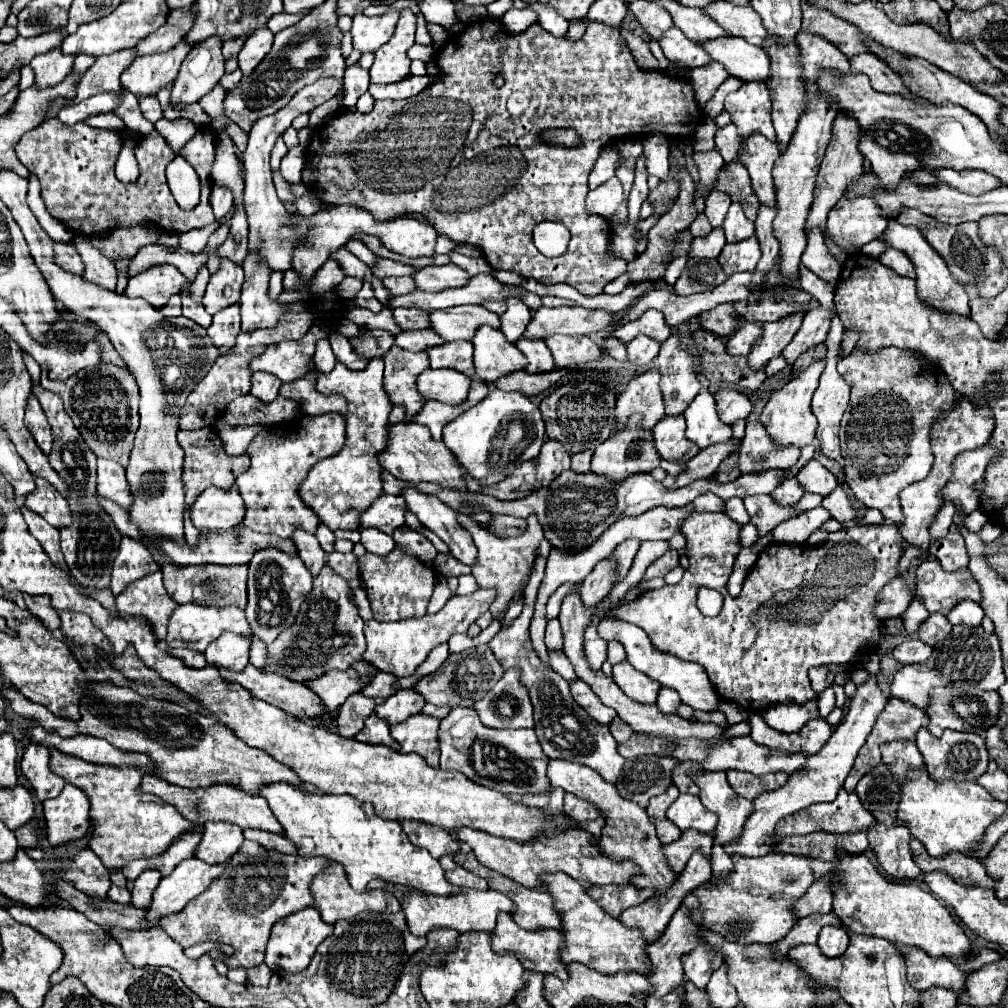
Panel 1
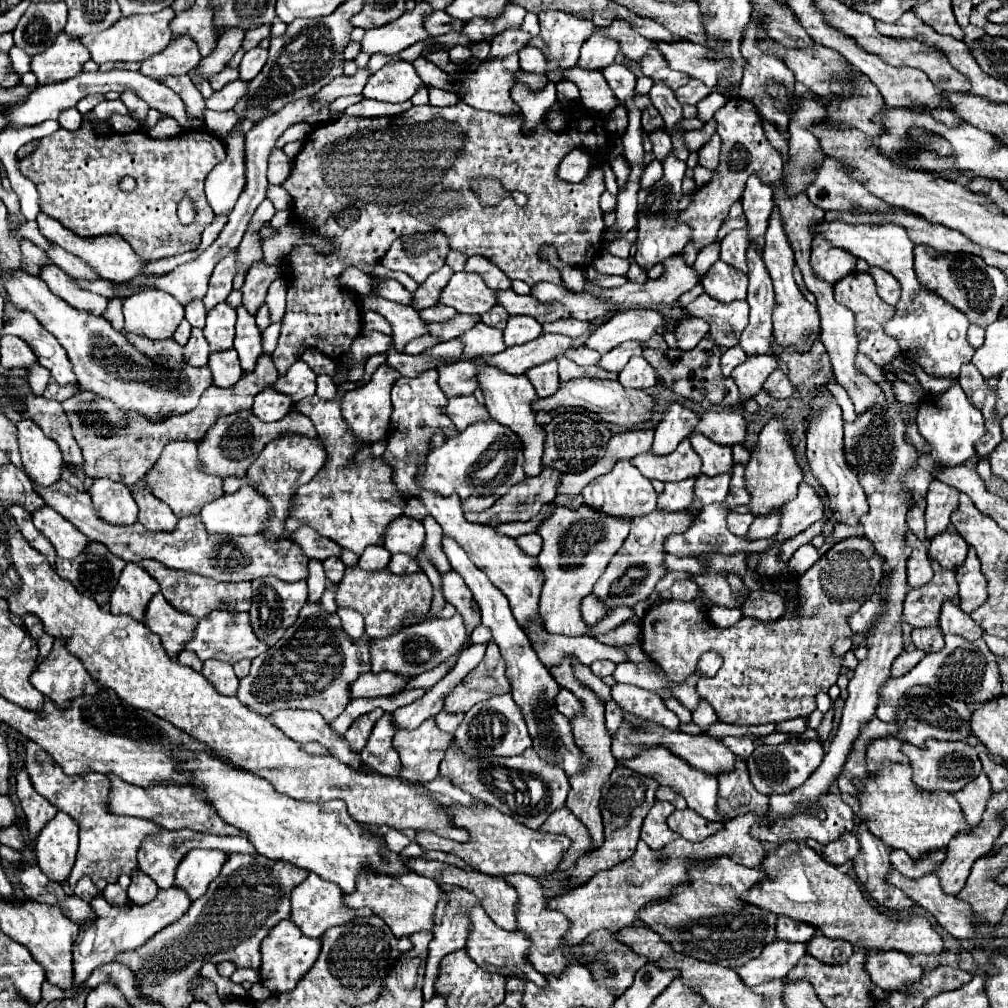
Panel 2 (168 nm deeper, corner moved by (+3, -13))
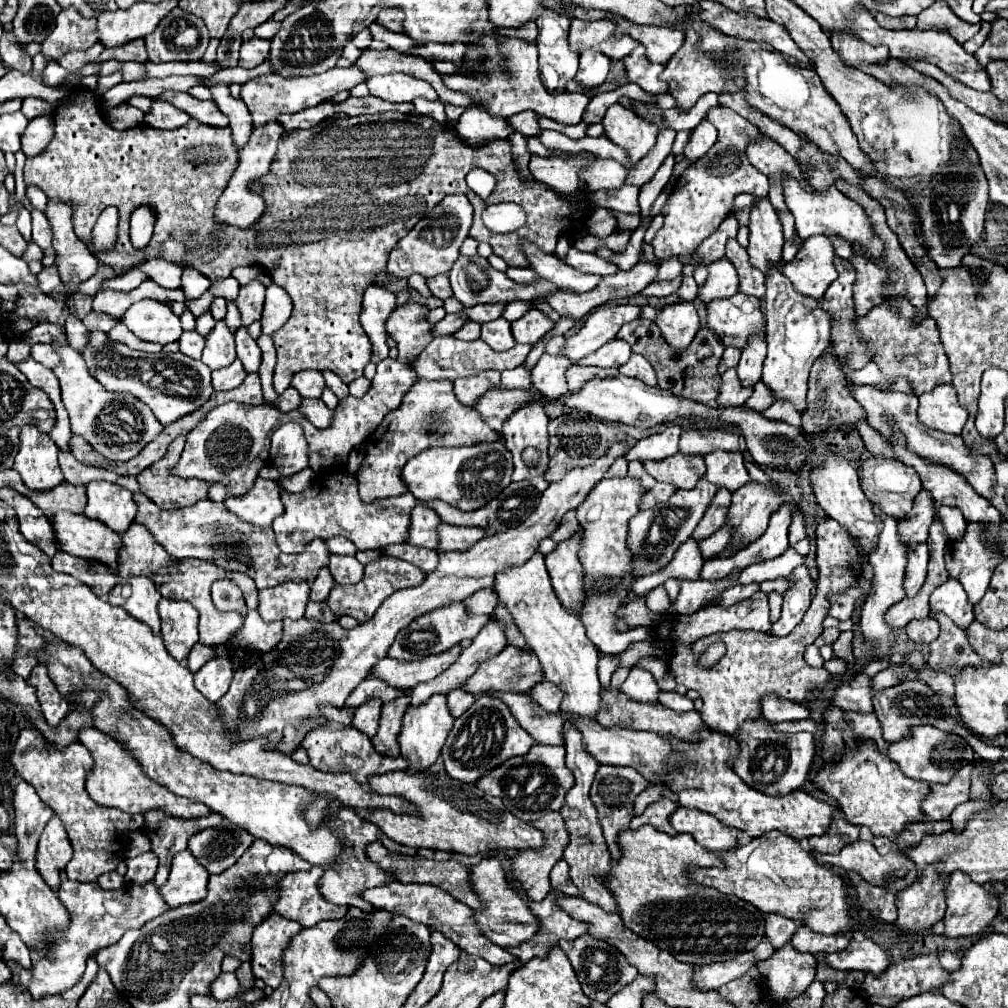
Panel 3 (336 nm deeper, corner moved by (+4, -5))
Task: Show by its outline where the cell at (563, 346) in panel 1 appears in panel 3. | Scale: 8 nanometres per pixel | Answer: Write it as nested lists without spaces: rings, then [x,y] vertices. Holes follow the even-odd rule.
[[[573,363],[571,369],[567,369],[567,387],[569,387],[571,391],[577,391],[587,379],[593,379],[593,377],[615,377],[615,375],[619,375],[617,369],[583,367],[583,365]]]

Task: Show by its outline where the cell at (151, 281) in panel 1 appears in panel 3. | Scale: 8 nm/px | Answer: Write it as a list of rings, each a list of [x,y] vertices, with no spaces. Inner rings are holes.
[[[141,299],[133,303],[121,321],[133,331],[139,339],[157,341],[157,343],[173,343],[179,341],[183,329],[179,317],[171,311],[169,305],[155,299]]]

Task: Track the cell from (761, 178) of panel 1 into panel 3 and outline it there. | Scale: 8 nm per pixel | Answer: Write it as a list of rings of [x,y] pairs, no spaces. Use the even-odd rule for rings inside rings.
[[[755,197],[749,213],[749,257],[751,265],[767,271],[769,261],[781,261],[783,249],[781,221],[769,203],[769,197]]]

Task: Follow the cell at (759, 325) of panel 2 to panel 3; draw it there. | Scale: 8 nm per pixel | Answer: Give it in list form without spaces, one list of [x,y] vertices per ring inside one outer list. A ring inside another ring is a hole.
[[[755,333],[749,337],[747,347],[743,349],[741,361],[737,365],[737,375],[743,385],[755,385],[761,379],[761,365],[765,359],[765,333]]]

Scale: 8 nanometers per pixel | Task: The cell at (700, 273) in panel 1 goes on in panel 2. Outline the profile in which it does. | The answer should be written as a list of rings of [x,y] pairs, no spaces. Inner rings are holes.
[[[704,293],[696,301],[686,305],[686,309],[690,315],[708,321],[710,337],[720,347],[738,345],[744,327],[748,325],[748,303],[746,301],[720,303]]]

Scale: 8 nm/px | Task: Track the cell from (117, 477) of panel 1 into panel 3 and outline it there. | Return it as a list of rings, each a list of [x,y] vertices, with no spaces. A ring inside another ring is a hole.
[[[91,481],[87,485],[87,505],[83,513],[117,533],[125,533],[135,519],[137,505],[131,491],[109,481]]]

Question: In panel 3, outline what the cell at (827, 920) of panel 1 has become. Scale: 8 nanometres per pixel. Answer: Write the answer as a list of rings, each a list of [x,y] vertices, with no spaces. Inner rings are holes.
[[[763,939],[753,951],[747,953],[739,953],[735,959],[731,961],[723,961],[723,963],[715,963],[715,965],[703,965],[697,967],[695,973],[695,983],[701,989],[719,989],[721,985],[727,985],[729,981],[743,977],[743,973],[747,973],[753,965],[757,965],[759,961],[769,959],[775,953],[773,945]]]

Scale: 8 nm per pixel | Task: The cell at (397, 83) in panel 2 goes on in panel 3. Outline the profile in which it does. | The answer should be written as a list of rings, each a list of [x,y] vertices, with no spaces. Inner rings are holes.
[[[389,73],[389,75],[377,75],[367,79],[367,87],[371,95],[381,97],[385,101],[413,101],[415,97],[425,97],[435,101],[437,93],[427,85],[427,81],[421,81],[417,77],[411,77],[407,73]]]

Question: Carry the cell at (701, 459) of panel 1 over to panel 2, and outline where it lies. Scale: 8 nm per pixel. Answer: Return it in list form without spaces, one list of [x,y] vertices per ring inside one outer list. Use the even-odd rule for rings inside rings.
[[[694,479],[680,481],[680,483],[666,483],[666,489],[658,495],[658,509],[664,511],[680,511],[692,503],[692,489]]]

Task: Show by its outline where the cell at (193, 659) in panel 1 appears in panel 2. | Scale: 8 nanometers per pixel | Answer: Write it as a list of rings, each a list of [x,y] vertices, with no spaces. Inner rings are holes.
[[[182,651],[178,657],[180,657],[180,665],[188,665],[188,667],[192,667],[194,671],[202,671],[202,661],[196,657],[196,653],[192,653],[192,651]]]

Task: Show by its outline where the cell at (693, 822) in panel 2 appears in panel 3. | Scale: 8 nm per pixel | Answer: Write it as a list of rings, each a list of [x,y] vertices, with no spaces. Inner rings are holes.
[[[677,807],[669,821],[677,833],[693,835],[693,839],[709,851],[723,851],[737,845],[737,829],[725,827],[715,817],[699,809]]]

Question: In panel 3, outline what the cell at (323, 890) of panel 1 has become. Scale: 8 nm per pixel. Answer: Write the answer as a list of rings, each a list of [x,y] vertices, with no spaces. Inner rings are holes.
[[[313,867],[311,871],[287,873],[279,883],[279,901],[275,903],[275,913],[301,923],[303,927],[313,927],[323,919],[339,919],[347,913],[347,905],[331,905],[319,893],[319,879],[323,877],[323,867]]]

